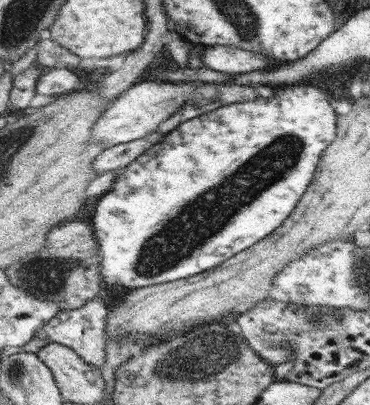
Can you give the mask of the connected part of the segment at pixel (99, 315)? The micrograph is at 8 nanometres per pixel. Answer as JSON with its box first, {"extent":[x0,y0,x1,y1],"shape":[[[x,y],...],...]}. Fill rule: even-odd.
{"extent":[34,287,109,368],"shape":[[[105,287],[99,295],[85,303],[81,308],[58,312],[43,327],[34,333],[39,339],[46,339],[48,342],[55,342],[69,349],[72,349],[85,363],[96,368],[105,365],[105,333],[104,326],[109,311],[107,296],[108,288]]]}

